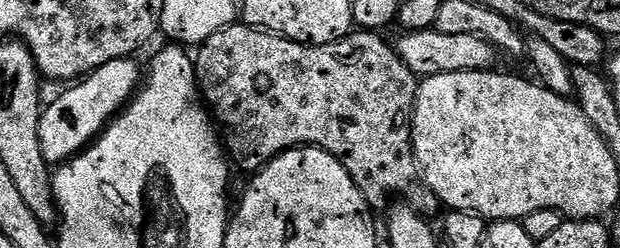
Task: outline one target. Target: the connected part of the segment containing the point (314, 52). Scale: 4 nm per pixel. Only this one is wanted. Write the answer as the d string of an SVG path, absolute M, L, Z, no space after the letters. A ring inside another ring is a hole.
M235 23L216 31L208 40L202 42L196 49L196 68L198 71L198 87L220 130L220 136L224 142L224 148L229 160L235 166L239 165L242 169L257 171L265 167L273 157L278 157L282 153L287 153L289 149L299 147L313 147L323 149L338 160L352 175L356 187L364 195L364 199L370 204L371 210L385 210L391 204L392 199L398 199L401 193L407 193L409 204L414 206L417 213L431 215L440 209L438 196L429 189L424 183L420 183L420 170L418 161L414 157L414 136L410 126L414 123L414 104L418 98L419 77L414 74L400 59L397 48L385 41L385 36L379 35L374 31L354 31L349 37L342 37L339 41L333 41L327 45L302 45L299 41L290 41L287 37L280 37L277 33L268 33L264 29L255 29L253 25L245 23Z

